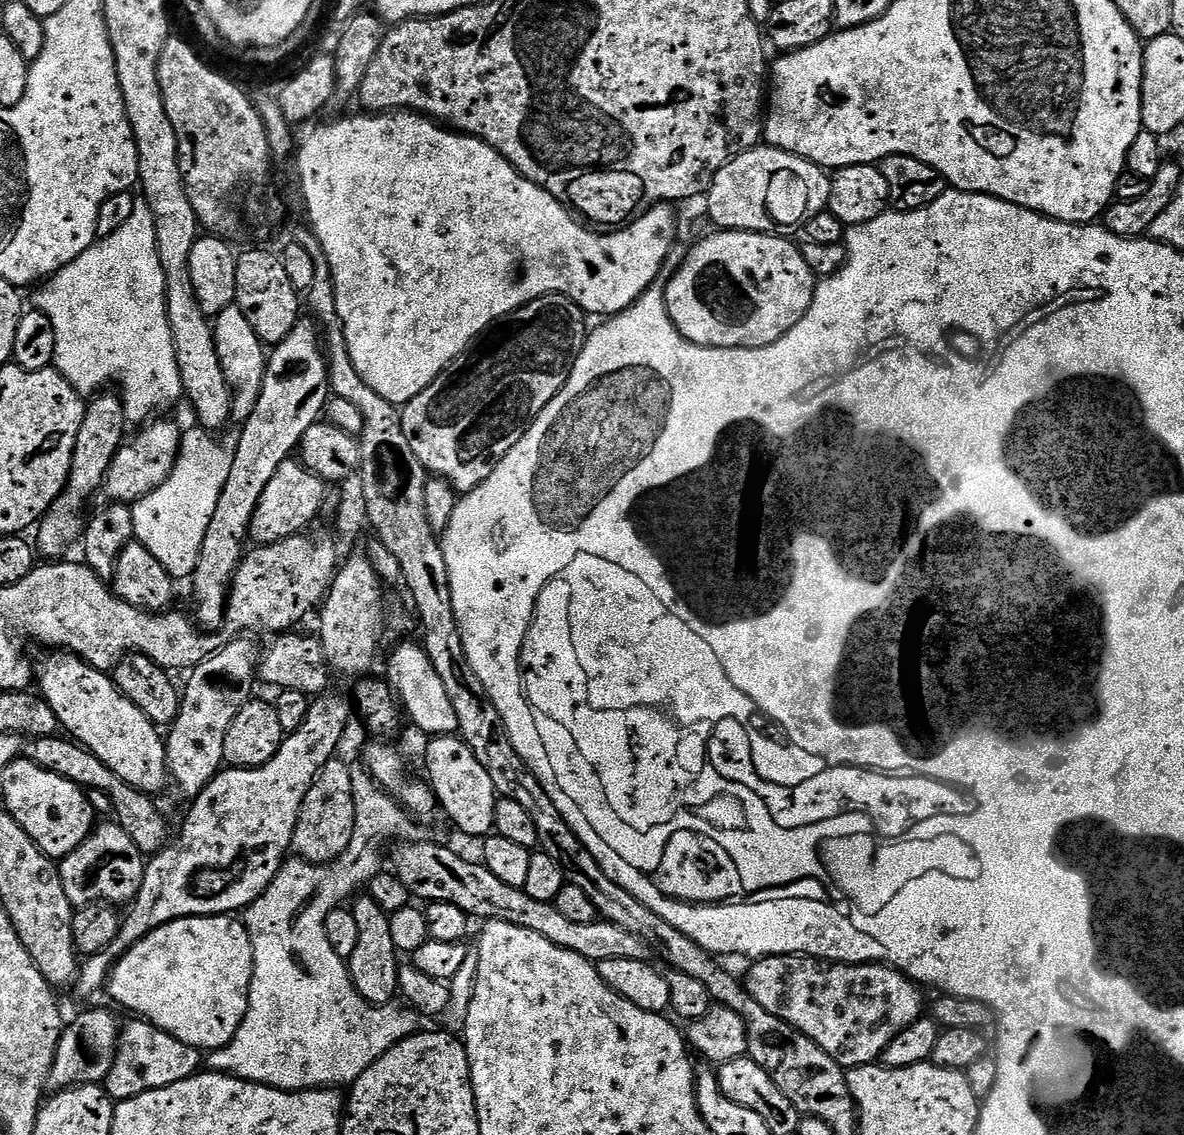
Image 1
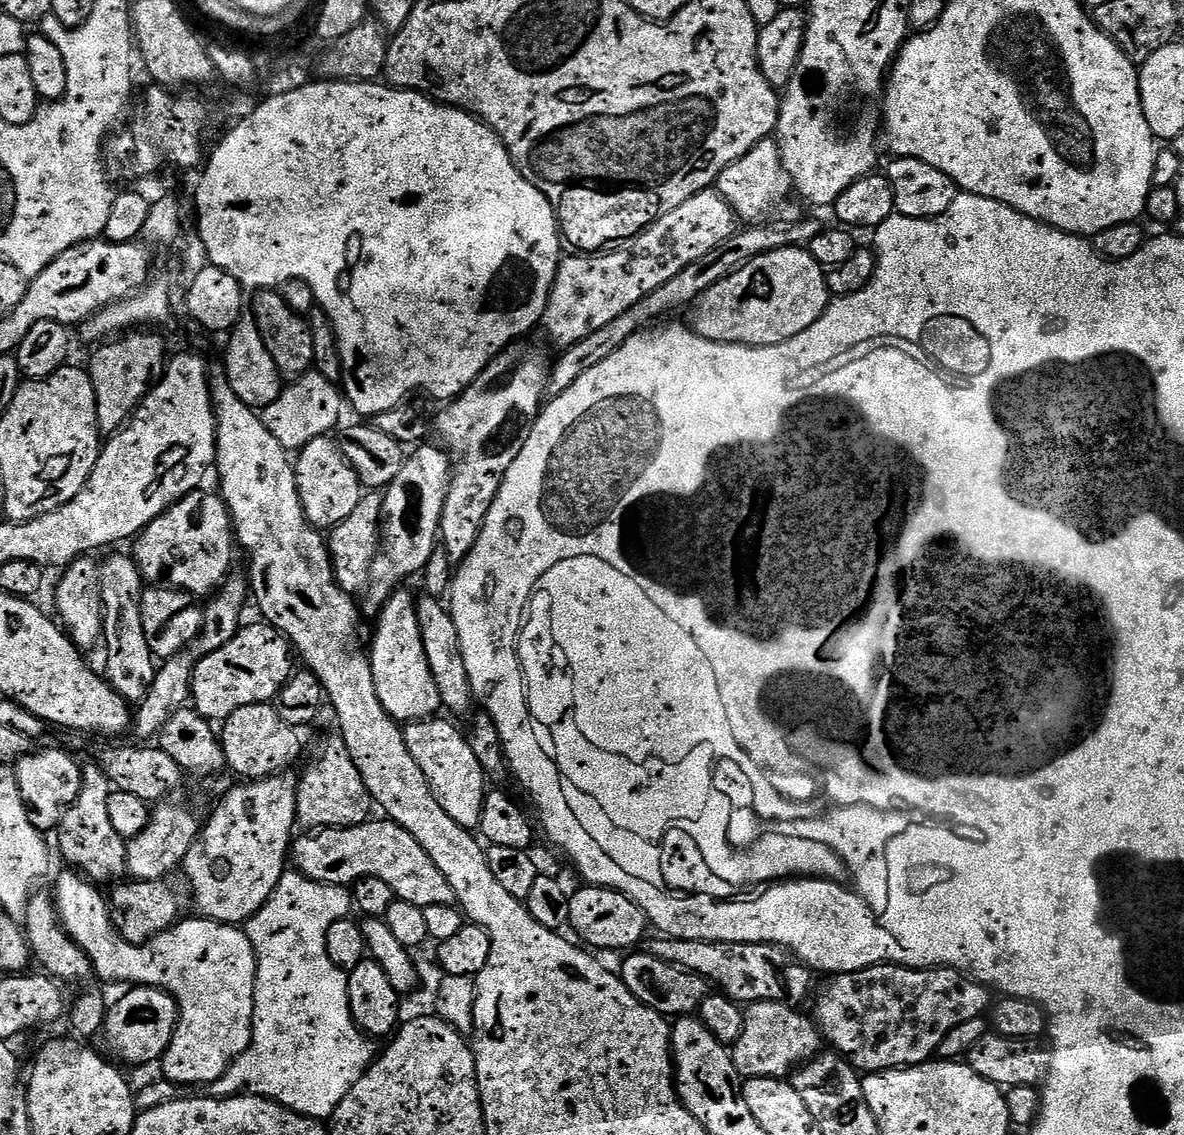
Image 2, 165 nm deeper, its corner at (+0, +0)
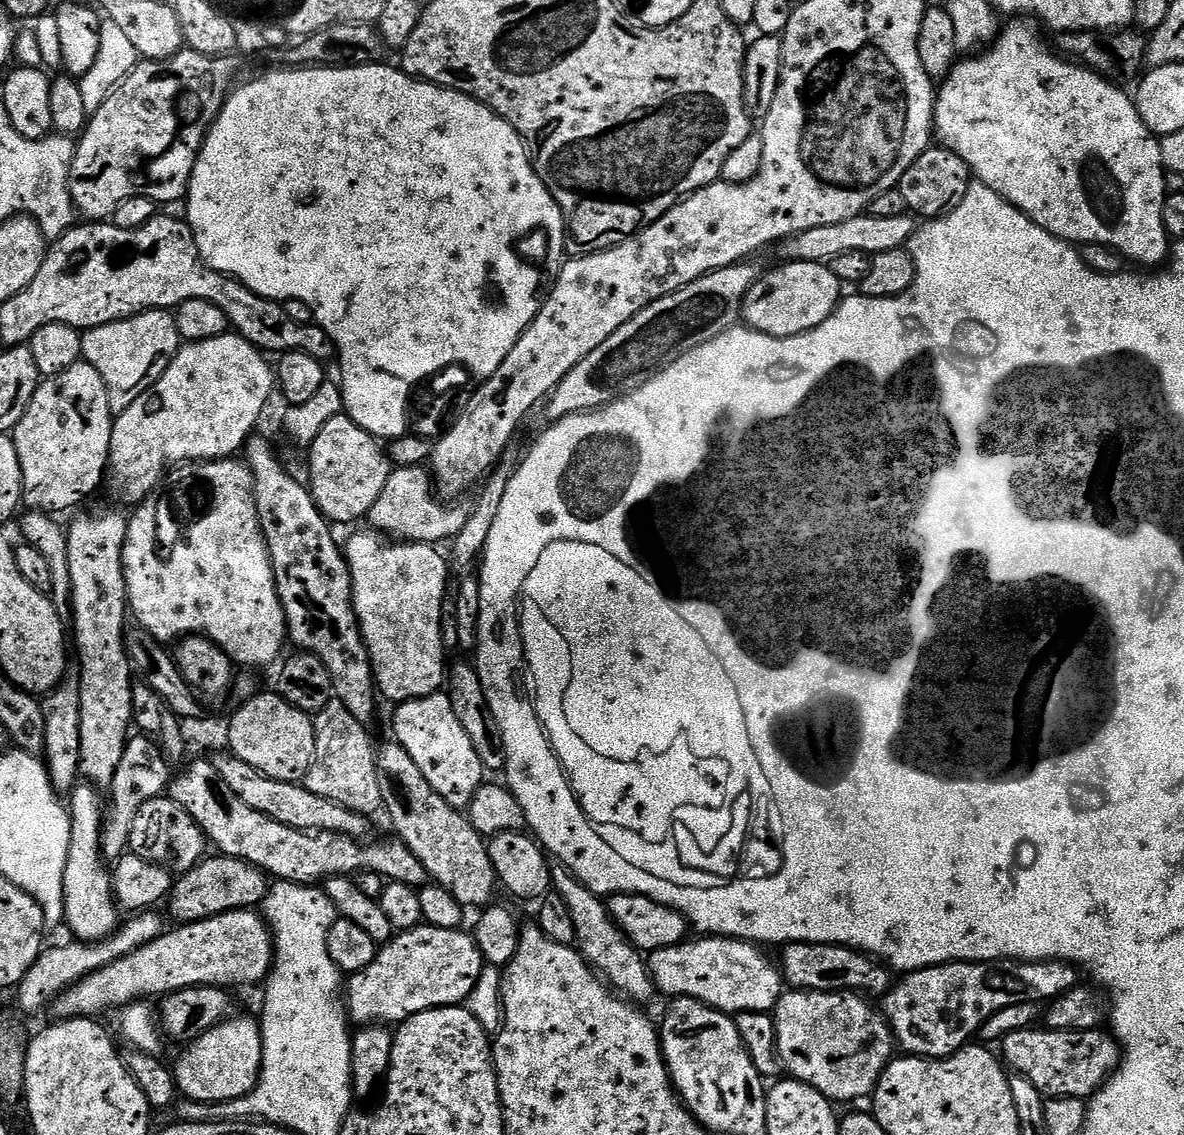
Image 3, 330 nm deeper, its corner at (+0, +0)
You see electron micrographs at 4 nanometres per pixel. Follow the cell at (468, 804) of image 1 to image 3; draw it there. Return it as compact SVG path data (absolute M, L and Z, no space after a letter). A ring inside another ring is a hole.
M441 690L417 700L406 700L397 703L395 708L396 713L392 716L395 743L401 744L406 754L414 758L414 766L418 766L426 782L450 807L467 809L480 785L485 783L486 769L478 758L469 735L454 716L447 691Z

